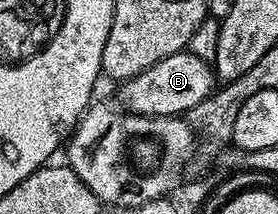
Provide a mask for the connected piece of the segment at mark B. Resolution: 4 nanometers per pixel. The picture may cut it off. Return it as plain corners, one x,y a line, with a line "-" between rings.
192,50
178,54
170,54
170,58
162,58
162,62
154,62
142,74
123,81
119,85
120,96
124,99
123,107
129,112
137,112
139,116
179,116
183,117
198,102
202,102
214,91
214,68

